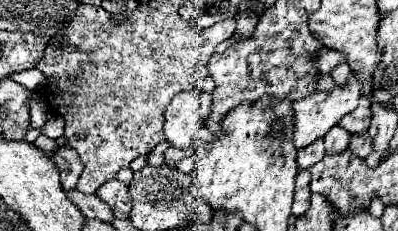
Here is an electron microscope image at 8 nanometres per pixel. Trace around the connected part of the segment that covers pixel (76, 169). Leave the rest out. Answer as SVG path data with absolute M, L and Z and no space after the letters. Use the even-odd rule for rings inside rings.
M63 145L63 147L57 147L49 159L57 165L59 173L61 173L61 185L65 191L71 191L75 189L77 185L77 179L83 171L83 165L79 161L79 155L69 147L69 145Z

